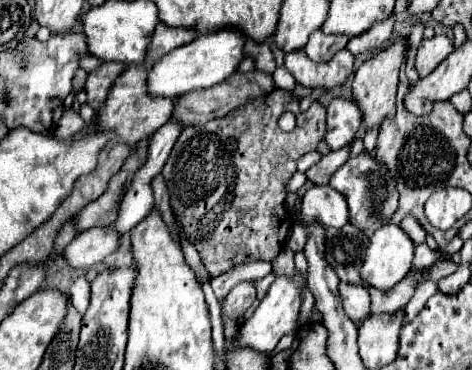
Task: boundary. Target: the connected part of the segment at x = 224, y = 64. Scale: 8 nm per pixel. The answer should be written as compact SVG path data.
M233 28L217 30L209 34L199 34L193 42L171 50L171 54L163 56L147 76L147 94L149 96L165 96L165 98L179 98L191 90L211 88L223 82L231 72L237 70L239 60L243 58L243 44L245 36Z

